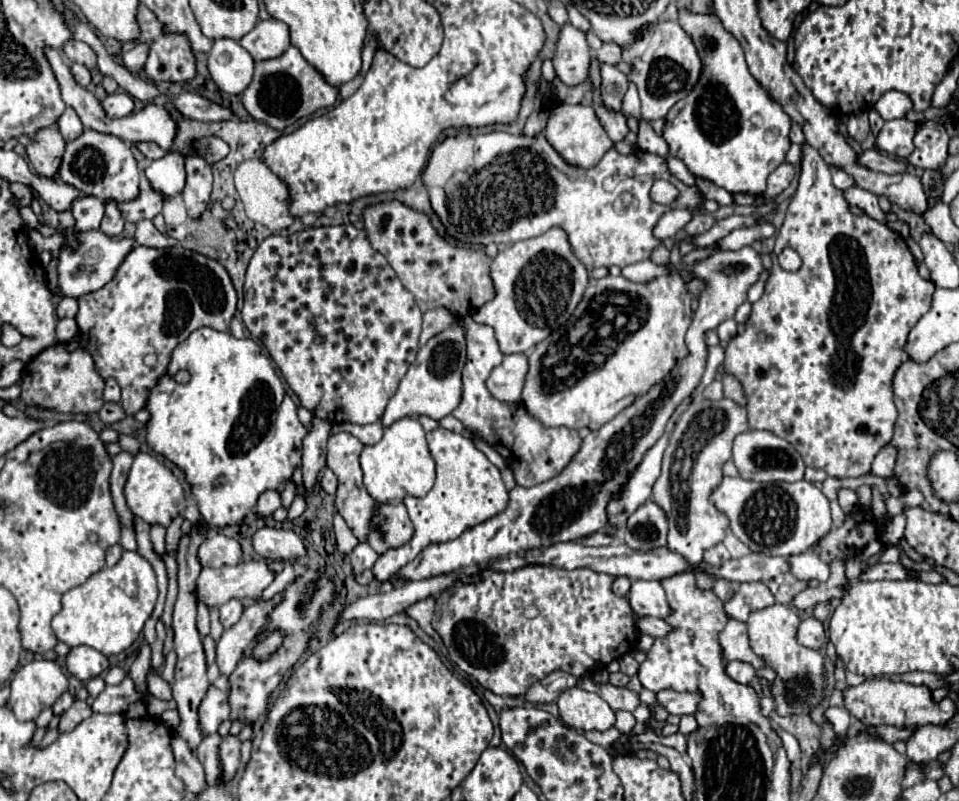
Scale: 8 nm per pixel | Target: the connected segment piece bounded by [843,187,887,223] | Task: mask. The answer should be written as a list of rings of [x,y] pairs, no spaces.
[[[849,187],[847,191],[843,191],[843,197],[847,199],[849,205],[861,207],[869,217],[873,217],[873,219],[877,219],[877,221],[883,221],[883,223],[887,221],[885,213],[881,211],[881,207],[879,207],[879,203],[877,203],[877,197],[875,197],[871,191],[865,191],[865,189],[861,189],[861,187]]]

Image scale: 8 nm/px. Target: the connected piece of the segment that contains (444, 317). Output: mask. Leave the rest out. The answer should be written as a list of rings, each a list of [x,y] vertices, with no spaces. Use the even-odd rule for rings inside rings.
[[[437,307],[435,311],[425,311],[423,313],[423,333],[421,333],[419,343],[425,345],[431,337],[445,331],[455,321],[457,321],[455,315],[451,315],[451,311],[447,311],[447,307]]]

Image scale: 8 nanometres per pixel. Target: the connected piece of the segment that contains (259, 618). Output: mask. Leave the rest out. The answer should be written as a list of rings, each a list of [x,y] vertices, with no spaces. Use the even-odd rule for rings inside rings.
[[[277,595],[273,601],[267,601],[267,603],[253,601],[249,607],[245,607],[241,619],[221,635],[221,639],[217,641],[217,667],[223,675],[231,675],[241,655],[251,647],[253,637],[265,625],[269,611],[279,601],[281,601],[281,595]]]

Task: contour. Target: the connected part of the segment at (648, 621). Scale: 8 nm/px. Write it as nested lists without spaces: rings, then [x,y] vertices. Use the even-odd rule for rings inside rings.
[[[639,617],[635,621],[635,627],[651,637],[665,637],[671,631],[671,627],[663,619],[657,619],[657,617]]]

